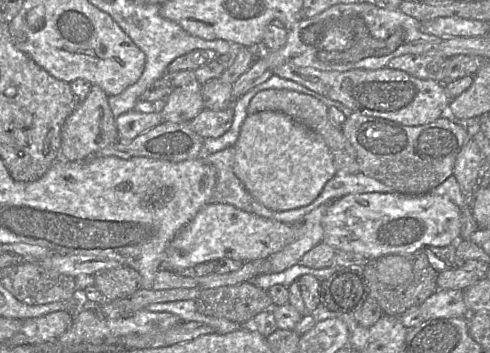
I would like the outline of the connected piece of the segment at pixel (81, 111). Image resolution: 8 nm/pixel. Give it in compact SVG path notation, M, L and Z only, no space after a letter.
M92 86L87 97L80 101L76 109L65 120L61 131L61 157L68 161L82 161L108 145L119 142L116 118L109 103L109 95L99 86Z

